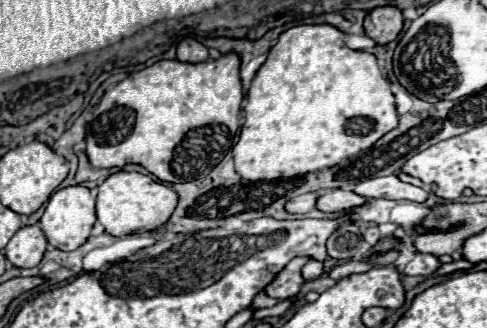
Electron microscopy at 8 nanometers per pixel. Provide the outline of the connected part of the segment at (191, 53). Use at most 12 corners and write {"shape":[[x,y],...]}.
{"shape":[[191,37],[177,45],[177,59],[201,63],[209,59],[207,47]]}

